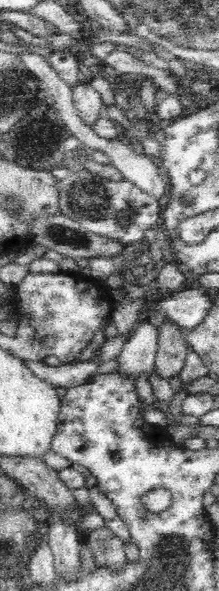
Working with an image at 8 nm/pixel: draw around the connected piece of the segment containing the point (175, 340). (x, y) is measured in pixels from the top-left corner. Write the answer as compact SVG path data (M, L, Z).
M167 317L158 327L158 351L155 358L155 372L161 378L177 377L189 352L186 341L187 329Z

